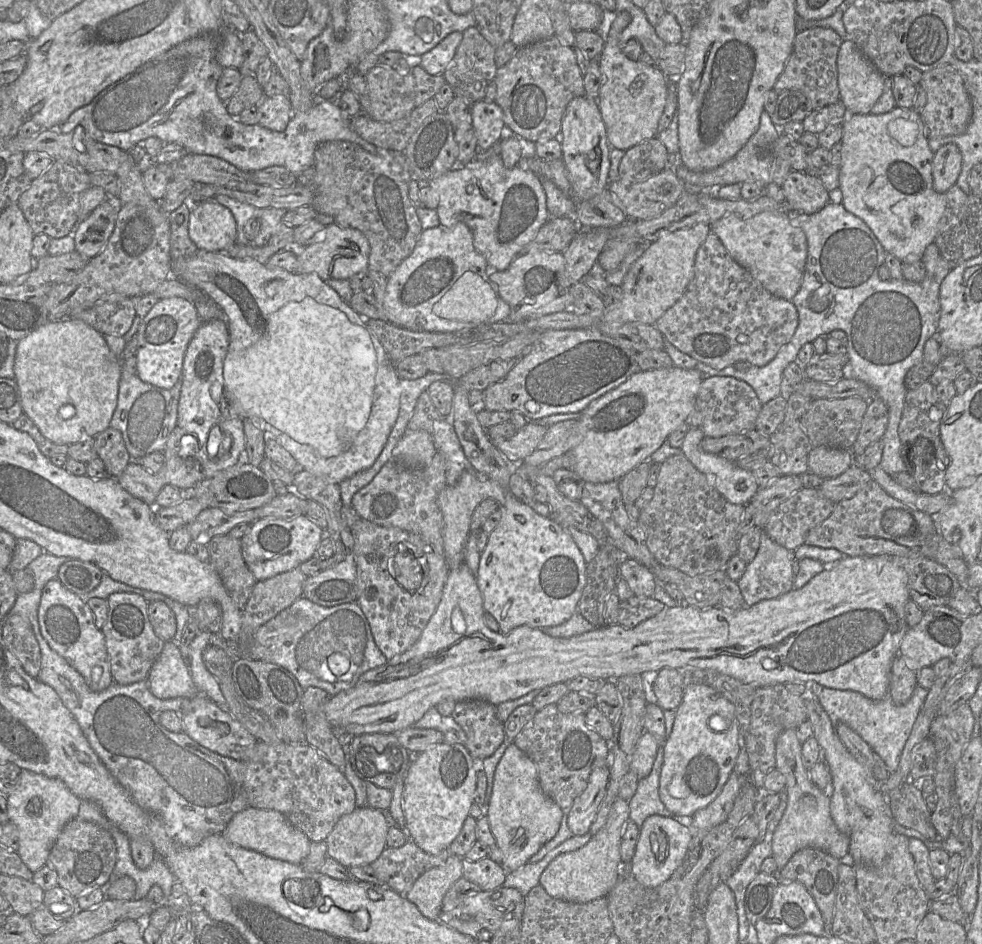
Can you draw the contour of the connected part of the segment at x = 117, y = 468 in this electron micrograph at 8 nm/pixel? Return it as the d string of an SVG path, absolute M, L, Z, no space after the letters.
M109 427L94 439L96 452L103 461L108 476L117 479L131 461L122 433Z

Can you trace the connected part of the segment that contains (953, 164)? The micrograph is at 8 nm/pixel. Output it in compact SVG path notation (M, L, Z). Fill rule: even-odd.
M954 144L943 145L932 161L933 189L946 193L958 179L962 169L962 155Z

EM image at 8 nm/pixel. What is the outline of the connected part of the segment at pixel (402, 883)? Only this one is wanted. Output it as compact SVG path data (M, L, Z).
M408 840L399 848L386 847L370 865L380 882L404 895L420 875L431 868L443 866L451 855L454 854L448 848L437 855L428 854Z

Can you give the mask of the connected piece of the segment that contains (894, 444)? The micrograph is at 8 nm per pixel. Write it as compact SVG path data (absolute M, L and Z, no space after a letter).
M829 202L817 213L811 215L790 214L790 218L797 222L797 226L806 235L808 255L801 287L791 301L798 312L798 326L791 340L780 348L776 356L762 367L751 365L745 370L738 370L734 365L730 365L723 369L714 369L681 352L665 338L664 350L675 366L683 369L696 369L701 373L703 379L711 376L729 376L746 382L753 388L763 405L785 393L783 371L788 364L797 361L798 352L804 344L812 343L819 336L827 336L833 330L844 331L848 338L848 364L852 368L853 378L868 385L875 395L874 398L880 398L888 408L889 419L882 437L883 453L879 466L890 476L905 472L906 465L901 456L901 442L898 435L898 427L908 390L905 385L905 376L913 366L923 361L925 342L937 333L941 316L940 286L952 268L942 257L938 247L932 243L927 246L921 259L926 269L923 281L916 283L892 278L889 281L882 281L879 278L878 270L881 265L885 264L887 252L866 223L847 211L842 204Z

